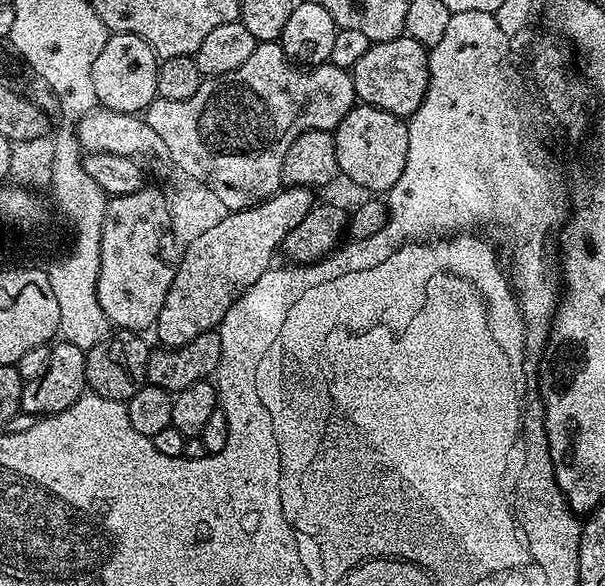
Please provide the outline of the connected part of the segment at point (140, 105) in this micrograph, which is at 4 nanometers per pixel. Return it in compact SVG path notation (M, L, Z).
M110 33L103 52L99 52L99 60L95 60L95 68L91 68L98 103L108 110L140 115L157 97L158 65L157 54L147 40L134 34Z

